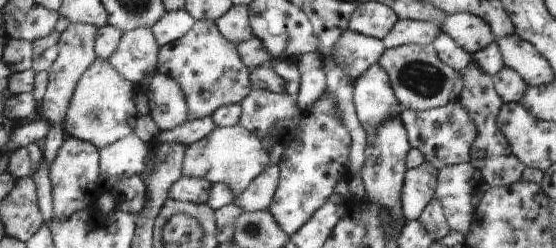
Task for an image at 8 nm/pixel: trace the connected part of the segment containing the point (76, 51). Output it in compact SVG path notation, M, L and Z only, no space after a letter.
M71 23L63 33L60 34L58 57L55 62L47 69L48 85L45 96L40 104L44 107L43 115L49 121L51 129L47 133L47 137L42 144L42 152L44 154L47 165L55 163L59 151L66 142L65 133L66 112L70 108L71 97L73 96L75 87L81 78L81 75L89 69L95 61L95 51L93 51L93 37L98 35L97 27L90 24Z

